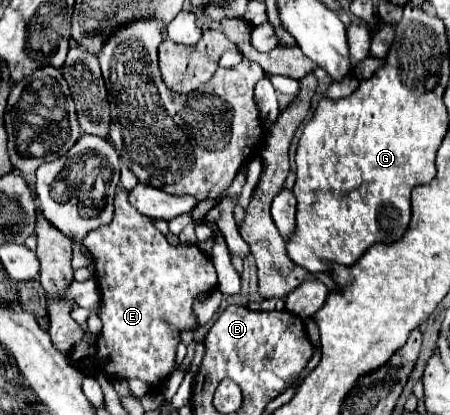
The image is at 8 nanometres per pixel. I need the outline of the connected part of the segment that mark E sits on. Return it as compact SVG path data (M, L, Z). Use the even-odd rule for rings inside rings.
M119 184L115 194L115 212L113 220L97 230L91 230L83 246L91 252L95 264L95 278L101 286L103 302L99 310L99 318L103 322L103 330L97 338L97 358L107 374L117 378L139 378L149 384L151 390L157 390L169 374L175 370L175 348L179 344L181 330L197 330L197 318L191 310L193 300L201 294L207 294L217 288L217 272L211 258L201 252L195 244L179 244L171 246L167 238L153 226L151 218L145 214L137 214L133 206L129 206L127 190Z

